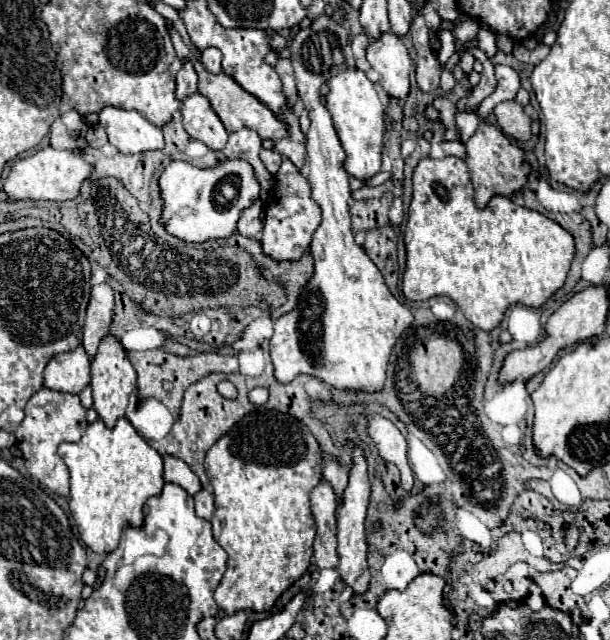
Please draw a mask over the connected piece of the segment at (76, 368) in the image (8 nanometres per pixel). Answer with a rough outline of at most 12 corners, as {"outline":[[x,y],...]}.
{"outline":[[82,346],[54,356],[44,386],[80,394],[90,384]]}

